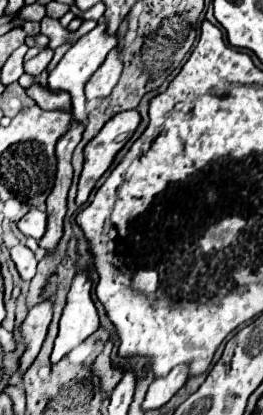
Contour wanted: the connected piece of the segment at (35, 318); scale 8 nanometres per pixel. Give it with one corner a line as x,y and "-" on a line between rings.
43,300
29,310
25,322
21,324
19,332
21,332
21,338
25,342
25,352
19,358
19,374
21,376
37,358
41,344
45,340
45,334
47,334
49,322
51,322
51,300

